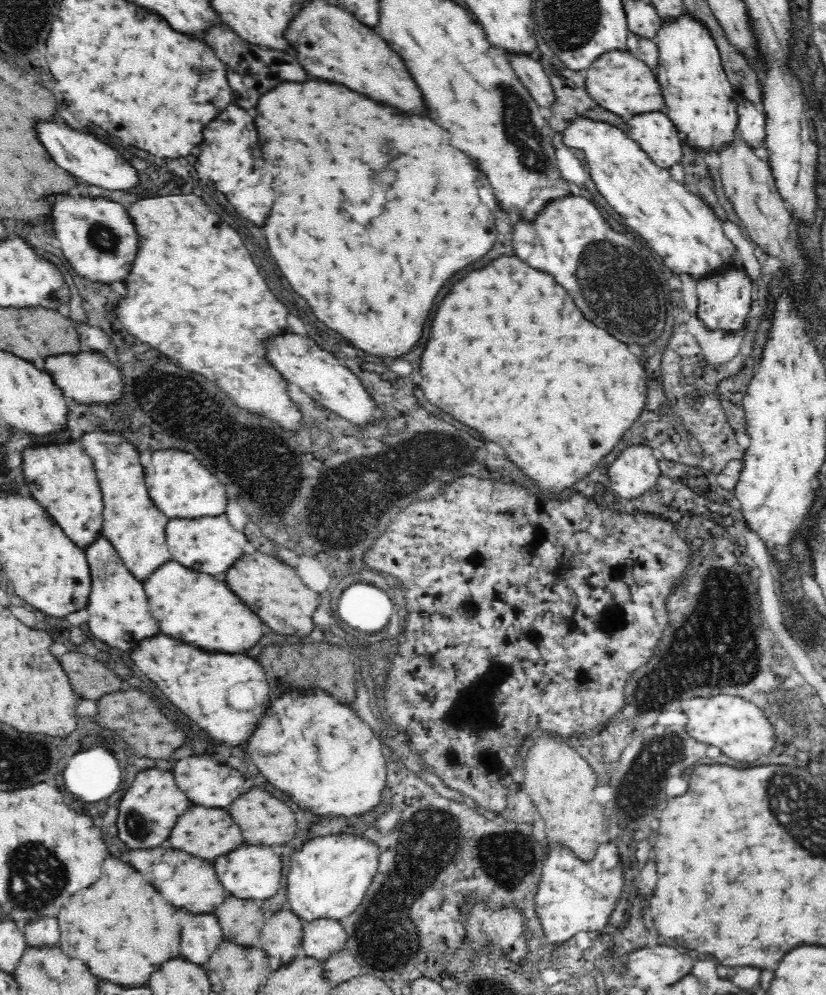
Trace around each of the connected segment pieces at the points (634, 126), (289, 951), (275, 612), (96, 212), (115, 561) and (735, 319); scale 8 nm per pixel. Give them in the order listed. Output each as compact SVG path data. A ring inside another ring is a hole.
M662 112L638 114L628 122L630 138L640 142L642 150L658 164L672 168L684 156L684 142L678 136L674 122Z
M278 910L270 918L270 922L266 922L266 926L262 928L258 946L260 946L260 950L266 952L268 960L278 962L278 964L290 964L294 958L304 955L304 950L302 950L303 926L302 920L292 911Z
M260 552L254 554L246 554L242 556L236 564L234 570L230 570L230 574L226 574L224 578L228 582L228 586L234 590L236 596L242 598L242 602L246 606L250 606L260 618L262 622L266 622L274 634L280 636L310 636L310 632L314 630L314 612L320 606L320 596L316 592L312 592L296 574L294 568L266 556Z
M62 196L54 204L54 230L58 241L70 260L70 264L76 268L80 276L84 276L90 282L101 282L102 284L114 284L114 282L126 282L130 276L130 270L134 266L136 254L138 254L138 244L136 240L136 224L134 218L130 216L128 208L116 202L108 202L104 198L72 198L72 196Z
M104 537L102 540L98 538L90 550L86 550L86 558L90 560L92 575L92 590L86 606L90 632L104 644L132 654L138 644L161 633L158 622L152 616L144 585L130 574L116 549Z
M730 261L712 270L698 281L697 316L708 330L738 332L745 326L750 304L753 301L753 278L746 271L746 265Z

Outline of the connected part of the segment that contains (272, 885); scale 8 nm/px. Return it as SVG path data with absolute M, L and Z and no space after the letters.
M248 846L248 848L238 848L222 858L214 860L216 874L222 882L222 886L236 898L242 900L264 900L272 898L280 888L282 880L282 866L280 858L266 846Z

